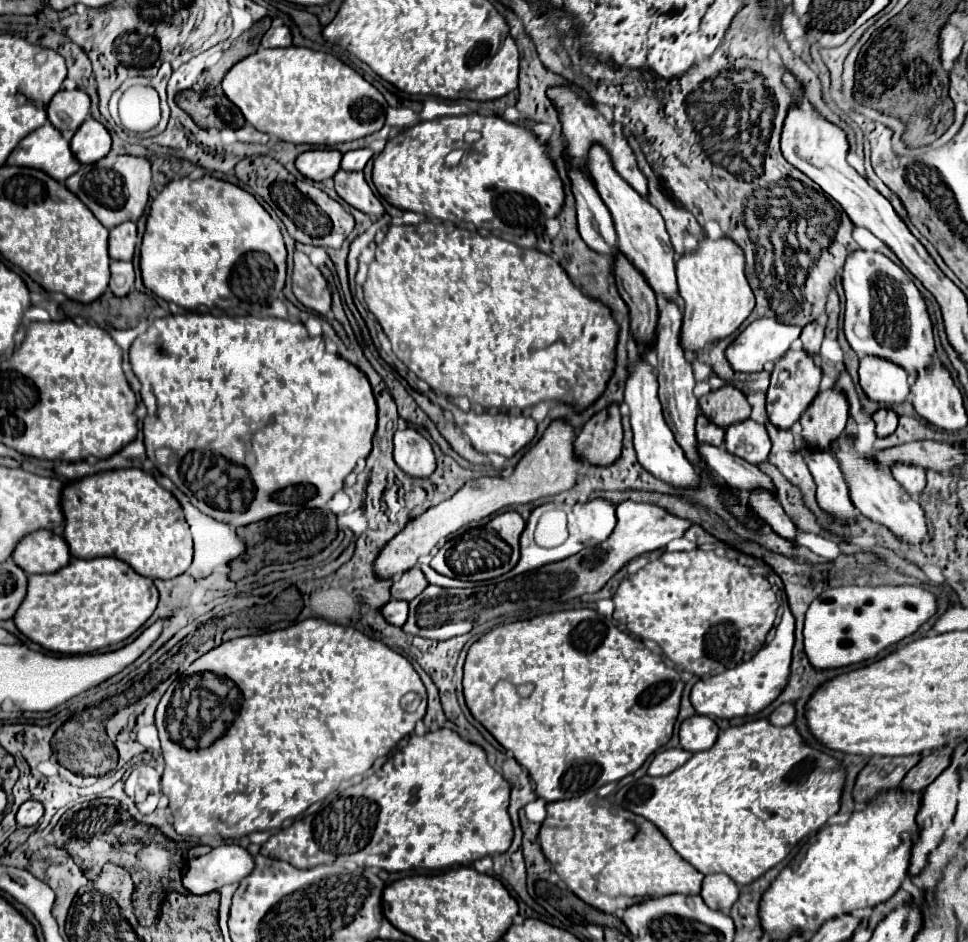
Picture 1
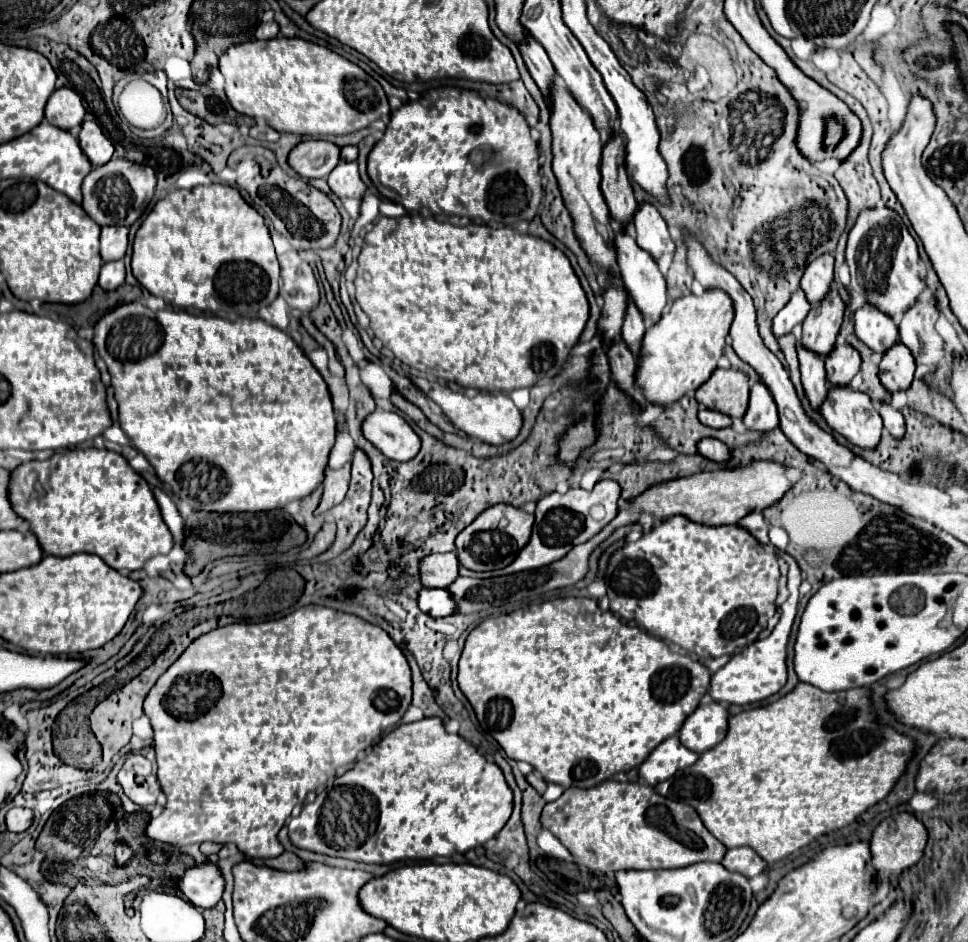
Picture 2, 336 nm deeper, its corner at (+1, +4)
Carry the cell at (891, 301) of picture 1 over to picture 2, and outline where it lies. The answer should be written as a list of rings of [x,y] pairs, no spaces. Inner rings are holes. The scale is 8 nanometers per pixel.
[[[873,208],[873,210],[865,210],[865,212],[859,214],[855,226],[849,232],[845,262],[849,264],[849,270],[851,270],[851,276],[853,276],[851,286],[859,288],[859,284],[861,284],[863,290],[865,290],[865,304],[875,306],[877,310],[881,310],[883,314],[887,314],[891,318],[903,316],[919,300],[919,296],[927,288],[925,282],[919,276],[917,244],[915,244],[913,236],[909,234],[909,230],[905,228],[905,224],[901,222],[899,214],[889,210],[889,208]]]

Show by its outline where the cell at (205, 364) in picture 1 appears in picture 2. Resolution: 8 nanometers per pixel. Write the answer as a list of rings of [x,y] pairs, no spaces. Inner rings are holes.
[[[131,302],[117,306],[109,314],[105,314],[95,324],[95,338],[93,338],[97,354],[105,360],[111,384],[115,390],[115,400],[119,402],[119,424],[123,432],[133,440],[133,446],[145,454],[149,464],[155,468],[157,476],[171,486],[171,492],[179,496],[183,502],[193,506],[195,510],[207,512],[263,512],[285,506],[293,500],[301,500],[309,496],[317,484],[325,476],[325,466],[335,444],[335,416],[331,394],[319,370],[311,364],[305,352],[295,344],[295,340],[285,334],[283,330],[267,324],[261,318],[239,318],[235,322],[223,320],[219,316],[195,316],[189,312],[177,310],[159,310],[153,312],[141,302]]]

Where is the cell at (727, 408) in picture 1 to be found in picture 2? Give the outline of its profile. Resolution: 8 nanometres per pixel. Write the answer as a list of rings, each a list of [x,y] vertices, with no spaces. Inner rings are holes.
[[[717,368],[713,376],[699,386],[697,402],[731,418],[743,418],[749,402],[747,376],[737,370]]]

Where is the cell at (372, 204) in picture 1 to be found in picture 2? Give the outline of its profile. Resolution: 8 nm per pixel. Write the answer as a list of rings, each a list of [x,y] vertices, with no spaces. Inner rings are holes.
[[[339,162],[339,166],[329,174],[327,184],[339,198],[363,198],[367,190],[357,172],[357,162]]]

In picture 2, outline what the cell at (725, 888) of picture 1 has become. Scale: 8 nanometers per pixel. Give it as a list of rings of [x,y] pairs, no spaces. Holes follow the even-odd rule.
[[[733,848],[733,850],[727,850],[727,854],[721,860],[721,864],[725,866],[725,870],[743,874],[745,878],[753,878],[753,876],[761,874],[767,868],[765,860],[761,860],[751,848]]]

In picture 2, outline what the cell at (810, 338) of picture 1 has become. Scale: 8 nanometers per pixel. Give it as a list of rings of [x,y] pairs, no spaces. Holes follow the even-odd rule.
[[[825,254],[809,264],[801,278],[801,288],[811,304],[819,304],[831,290],[833,282],[833,256]]]

